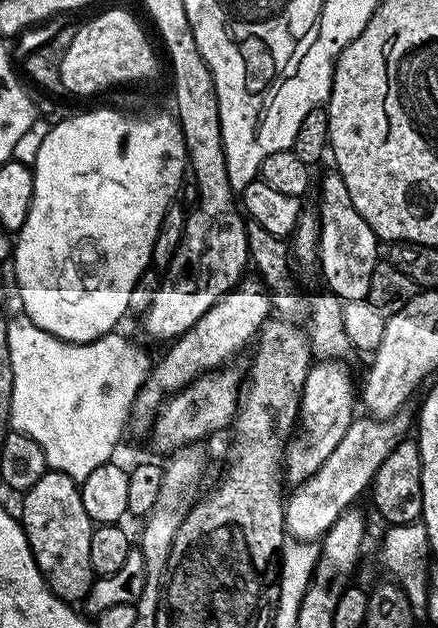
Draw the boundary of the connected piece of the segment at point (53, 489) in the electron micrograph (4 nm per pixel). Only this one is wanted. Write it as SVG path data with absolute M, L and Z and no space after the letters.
M49 471L22 495L18 520L32 548L38 571L46 579L50 591L69 603L83 602L94 580L90 567L90 535L94 523L86 515L80 486L70 475Z

